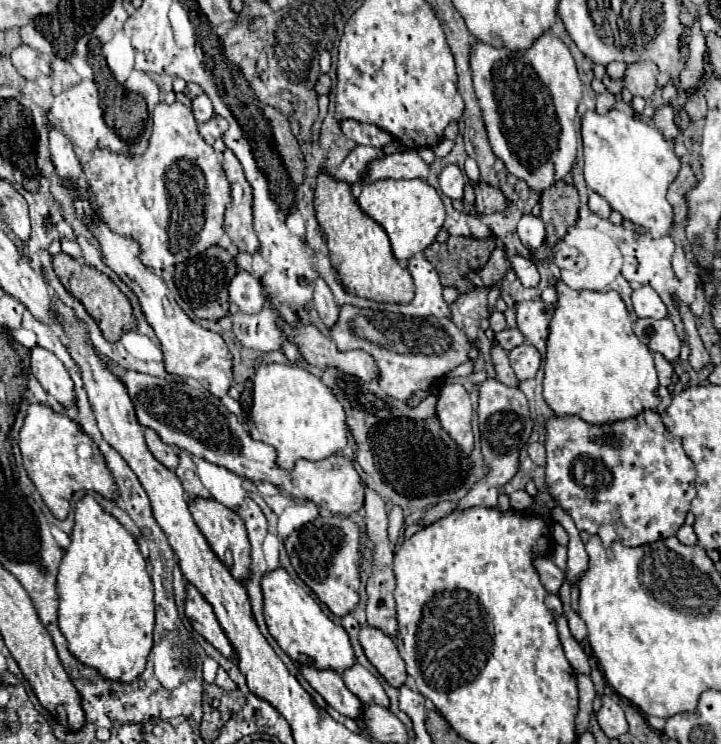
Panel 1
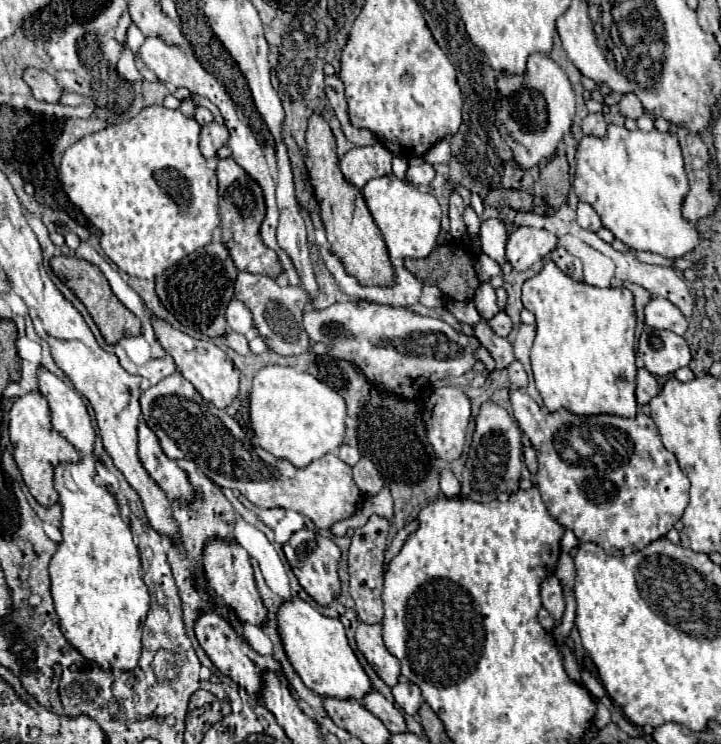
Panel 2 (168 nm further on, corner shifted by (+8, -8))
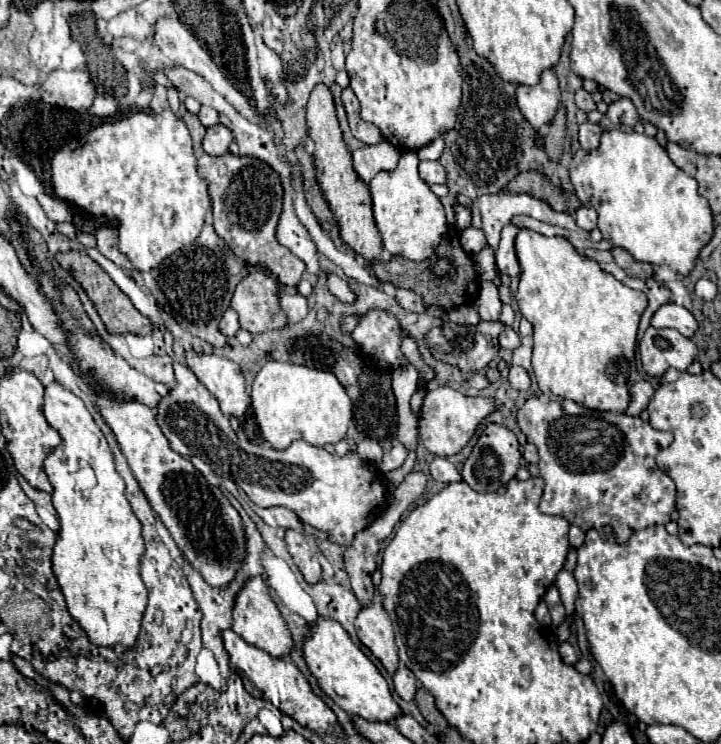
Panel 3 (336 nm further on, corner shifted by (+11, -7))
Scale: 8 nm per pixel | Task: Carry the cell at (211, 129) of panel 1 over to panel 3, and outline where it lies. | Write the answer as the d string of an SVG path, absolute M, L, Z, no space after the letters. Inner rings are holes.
M224 125L210 127L204 137L204 151L208 155L224 155L232 141L234 141L234 137L228 127L224 127Z

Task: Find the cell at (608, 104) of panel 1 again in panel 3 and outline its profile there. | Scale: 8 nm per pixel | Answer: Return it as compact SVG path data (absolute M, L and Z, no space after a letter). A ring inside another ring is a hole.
M582 123L580 125L580 147L582 149L596 149L598 143L600 143L600 135L602 135L602 129L600 125L594 125L594 123Z

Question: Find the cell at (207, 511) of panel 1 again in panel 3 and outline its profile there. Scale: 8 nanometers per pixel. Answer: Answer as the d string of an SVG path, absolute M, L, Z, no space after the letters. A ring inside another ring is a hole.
M254 577L250 579L244 589L240 591L240 595L236 597L236 607L234 607L234 633L238 633L246 643L266 651L268 655L282 659L288 657L294 649L294 641L292 641L292 633L282 617L282 613L278 611L276 603L272 601L270 593L268 593L268 585L264 583L262 577Z

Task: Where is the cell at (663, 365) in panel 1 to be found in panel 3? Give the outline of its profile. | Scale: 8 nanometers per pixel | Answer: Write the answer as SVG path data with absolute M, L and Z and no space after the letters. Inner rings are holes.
M646 381L634 383L630 387L630 405L626 409L626 415L634 415L634 417L640 415L648 407L652 395L654 395L654 389L650 383L646 383Z

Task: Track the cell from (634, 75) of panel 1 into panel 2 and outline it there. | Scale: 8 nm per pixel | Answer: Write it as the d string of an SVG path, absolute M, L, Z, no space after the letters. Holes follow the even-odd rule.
M627 92L627 94L621 96L619 110L621 110L623 116L633 118L633 120L637 120L639 116L643 116L643 112L645 112L643 106L641 106L641 102L639 102L639 98L637 98L637 94L633 94L633 92Z

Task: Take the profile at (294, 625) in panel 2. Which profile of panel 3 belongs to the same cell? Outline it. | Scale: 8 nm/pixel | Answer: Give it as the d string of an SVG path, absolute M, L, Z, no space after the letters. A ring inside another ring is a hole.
M320 617L320 623L312 625L314 635L304 641L304 659L318 679L318 685L326 695L334 699L346 713L362 717L370 723L394 723L398 715L402 715L400 705L394 701L390 687L378 667L372 663L368 655L362 653L360 647L352 643L348 633L338 621Z

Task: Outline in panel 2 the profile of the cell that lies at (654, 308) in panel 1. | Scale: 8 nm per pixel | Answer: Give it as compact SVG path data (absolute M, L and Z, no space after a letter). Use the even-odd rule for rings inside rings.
M651 298L645 306L645 326L671 330L671 332L683 336L683 332L687 330L687 320L669 300Z

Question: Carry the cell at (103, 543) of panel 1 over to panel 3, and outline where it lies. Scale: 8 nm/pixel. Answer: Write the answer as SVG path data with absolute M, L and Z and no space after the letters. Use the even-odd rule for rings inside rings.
M52 383L46 387L44 395L44 417L62 437L62 443L54 447L52 453L44 459L44 471L54 487L52 505L60 519L60 533L52 555L54 575L66 597L70 615L80 623L80 627L84 627L94 645L114 647L116 643L122 643L124 647L132 647L138 637L140 621L148 601L148 591L140 577L140 559L146 551L142 523L130 507L124 479L114 467L112 449L82 399L60 383ZM84 469L92 471L92 479L84 479Z

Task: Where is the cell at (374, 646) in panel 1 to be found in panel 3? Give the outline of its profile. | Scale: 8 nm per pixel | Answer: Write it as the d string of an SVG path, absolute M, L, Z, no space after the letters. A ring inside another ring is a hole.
M372 573L372 583L374 583L374 599L370 605L362 607L358 613L354 625L358 639L382 661L386 671L392 675L398 667L398 651L394 643L394 631L392 631L392 621L382 607L382 597L378 591L380 585L380 573Z

